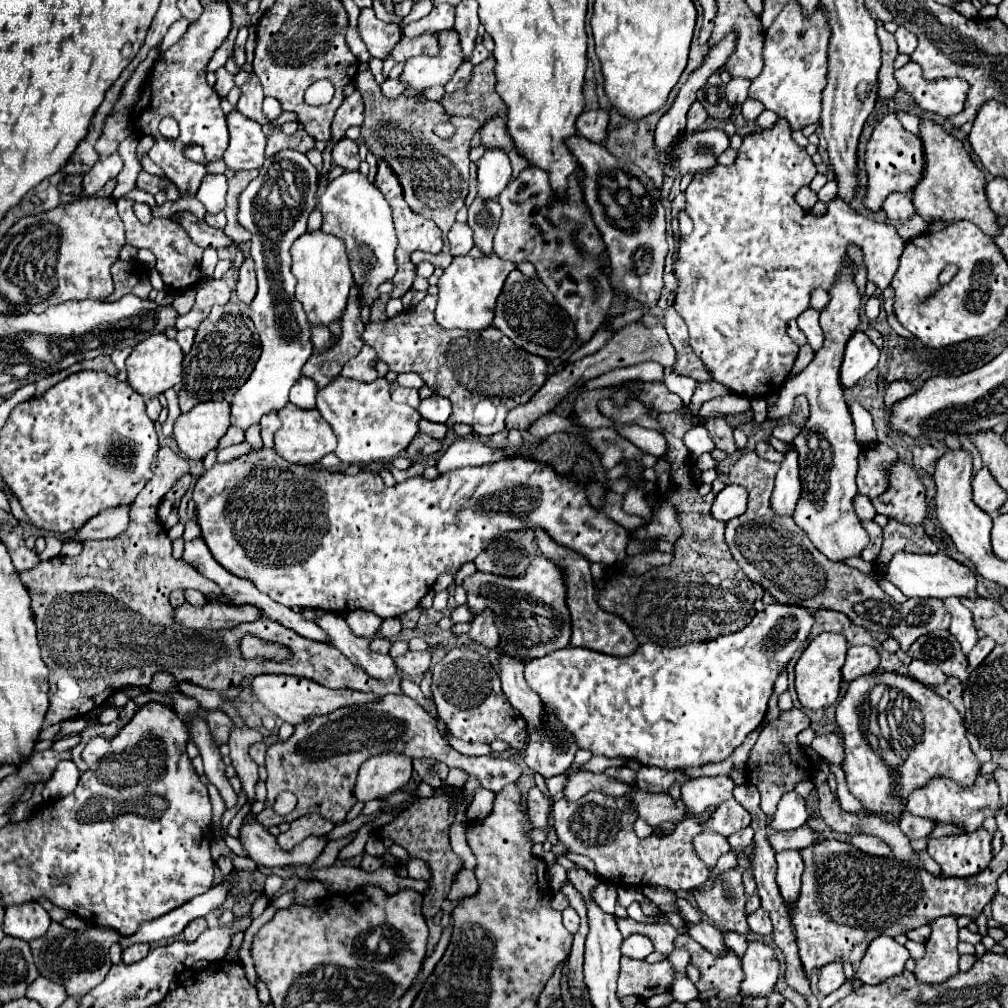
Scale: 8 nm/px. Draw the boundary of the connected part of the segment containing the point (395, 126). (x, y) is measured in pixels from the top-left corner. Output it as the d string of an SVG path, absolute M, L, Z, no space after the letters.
M370 68L364 72L358 72L356 76L356 88L360 90L364 98L364 122L360 126L360 142L366 144L366 148L378 158L388 164L388 168L396 174L402 190L404 200L412 208L412 212L422 214L424 218L430 218L438 224L438 228L444 234L444 248L438 254L424 254L414 252L412 262L420 264L424 260L432 262L434 266L446 268L452 262L446 234L452 228L456 220L456 212L464 206L464 198L468 194L468 152L470 152L470 140L478 132L480 124L476 118L464 118L454 116L456 136L452 140L440 140L432 128L440 122L452 120L444 108L438 102L420 102L412 94L400 94L398 98L386 98L376 84Z

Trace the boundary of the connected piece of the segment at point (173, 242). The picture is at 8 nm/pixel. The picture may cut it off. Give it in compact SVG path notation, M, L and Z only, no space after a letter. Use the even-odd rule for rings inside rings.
M120 198L118 202L118 216L124 222L124 230L126 230L126 242L134 248L148 248L154 252L156 256L156 270L164 280L164 286L170 290L186 290L190 286L196 286L202 280L202 272L200 272L200 262L202 262L202 248L196 246L188 234L184 232L184 228L176 222L172 222L170 218L154 218L148 224L142 224L134 212L132 200L124 200Z

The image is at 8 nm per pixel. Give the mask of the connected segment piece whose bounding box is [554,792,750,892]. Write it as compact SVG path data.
M588 792L576 802L568 802L566 798L560 798L554 802L554 818L556 818L556 834L566 844L566 848L572 854L588 856L594 864L598 874L616 886L646 886L646 884L658 884L664 888L670 888L674 892L678 890L694 890L694 886L700 886L706 882L710 870L704 868L700 858L696 858L692 850L692 838L700 834L700 830L716 830L718 834L730 836L732 832L750 826L748 812L730 798L720 806L704 824L698 824L694 820L684 820L676 824L676 830L668 836L658 838L652 834L650 838L638 838L634 832L636 814L626 814L616 808L616 800L602 792Z

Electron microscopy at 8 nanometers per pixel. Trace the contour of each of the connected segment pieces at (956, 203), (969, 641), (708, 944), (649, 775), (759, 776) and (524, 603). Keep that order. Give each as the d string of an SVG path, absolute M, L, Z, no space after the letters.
M922 120L920 124L920 138L924 142L924 152L926 152L926 172L916 190L912 192L912 202L916 212L926 220L942 220L946 224L954 224L958 220L968 220L976 226L986 236L996 236L1000 234L1000 226L996 224L996 214L992 214L988 200L984 196L986 188L986 178L980 168L972 162L970 154L964 150L962 142L954 138L952 134L944 132L938 124Z
M946 598L944 602L948 602L948 612L952 614L950 632L960 642L962 652L968 654L974 648L974 644L978 642L978 638L980 638L976 628L974 628L972 612L966 606L962 606L958 598Z
M700 922L700 924L690 924L688 934L700 944L704 946L708 952L716 954L716 956L724 956L728 952L728 946L724 942L724 932L718 930L716 926L712 926L710 922Z
M640 766L640 770L636 772L636 786L652 794L666 792L674 780L684 784L688 778L680 770L662 770L654 766Z
M792 708L788 712L780 710L780 716L776 720L772 720L760 732L760 738L756 740L756 744L750 750L750 756L746 760L746 776L758 788L758 792L762 796L760 806L766 816L772 816L772 812L776 810L778 800L784 792L794 790L794 786L798 782L810 778L810 770L806 770L810 758L806 756L804 748L796 740L796 736L808 726L810 726L810 718L802 710L798 710L798 708Z
M542 554L536 556L524 578L500 578L496 574L476 572L462 582L472 612L492 608L500 630L500 646L516 658L540 658L568 646L570 614L566 606L566 586L560 568Z

